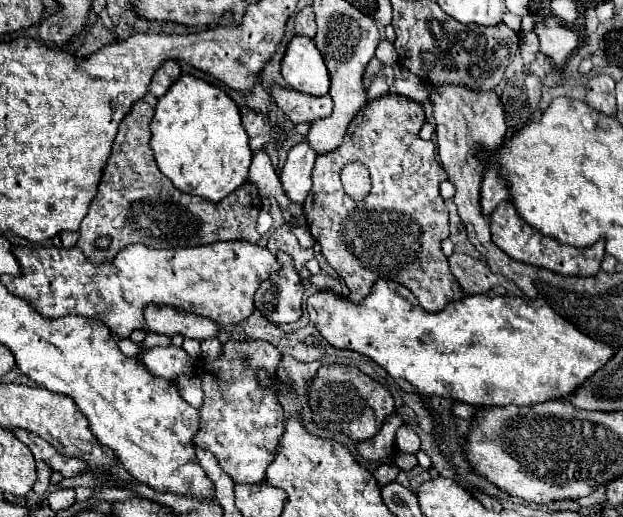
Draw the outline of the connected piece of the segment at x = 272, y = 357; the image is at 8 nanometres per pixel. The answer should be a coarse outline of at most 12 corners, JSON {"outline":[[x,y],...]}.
{"outline":[[266,340],[198,358],[204,404],[194,444],[236,484],[262,482],[284,414],[258,370]]}

